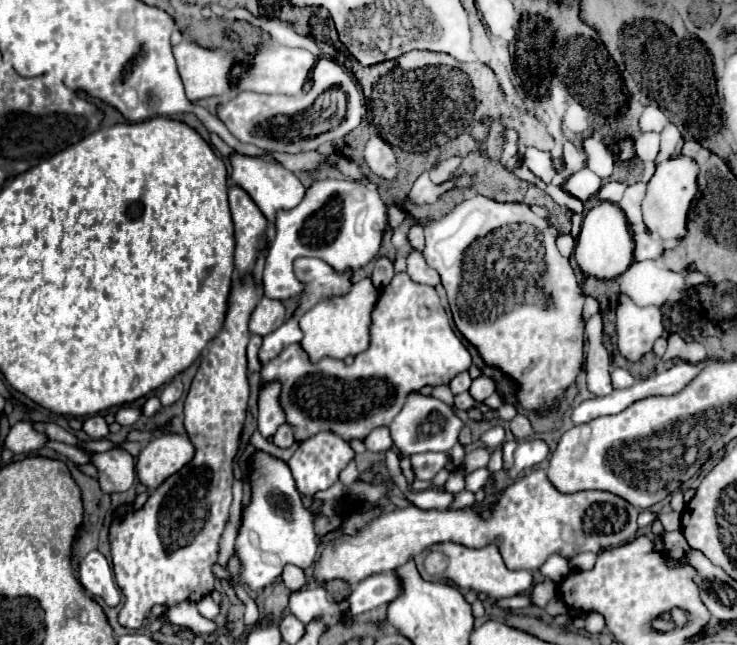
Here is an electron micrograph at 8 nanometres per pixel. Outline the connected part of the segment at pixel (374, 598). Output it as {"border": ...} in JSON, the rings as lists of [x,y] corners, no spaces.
{"border":[[[383,572],[379,576],[369,576],[367,580],[361,580],[349,596],[351,614],[357,616],[377,606],[389,604],[395,598],[395,592],[399,592],[399,584],[395,584],[395,576],[391,576],[391,572]]]}

